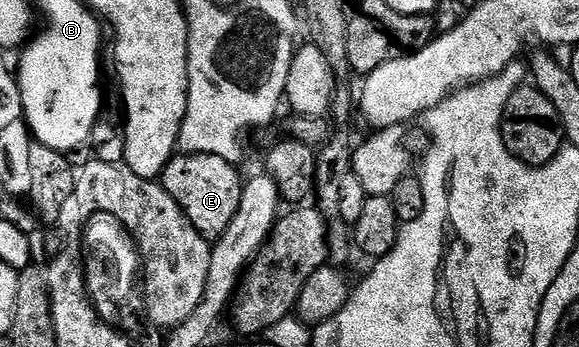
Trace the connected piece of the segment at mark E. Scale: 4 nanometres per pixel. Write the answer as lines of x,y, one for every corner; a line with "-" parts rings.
198,154
184,155
184,160
180,158
172,159
167,165
161,177
162,191
168,192
179,204
181,210
189,218
189,222
197,231
209,242
218,242
228,235
231,223
235,219
240,219
243,207
243,193
245,191
244,181
239,181
236,165
228,164
225,160
218,160
216,156
201,156

